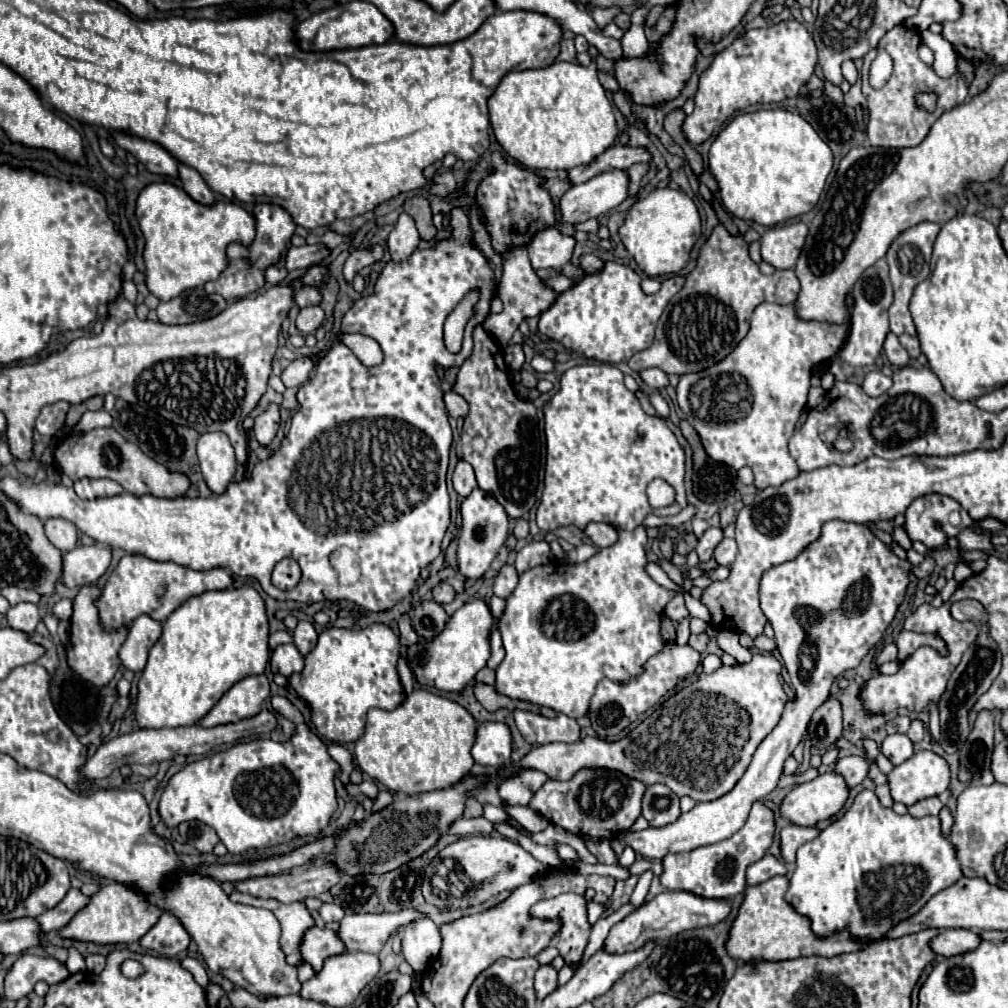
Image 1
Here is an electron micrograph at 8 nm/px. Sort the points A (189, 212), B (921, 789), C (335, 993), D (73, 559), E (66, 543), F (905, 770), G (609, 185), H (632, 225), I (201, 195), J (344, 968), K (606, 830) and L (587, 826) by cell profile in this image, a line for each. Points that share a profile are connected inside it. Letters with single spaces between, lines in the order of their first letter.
A
B F
C J
D
E
G
H
I
K L

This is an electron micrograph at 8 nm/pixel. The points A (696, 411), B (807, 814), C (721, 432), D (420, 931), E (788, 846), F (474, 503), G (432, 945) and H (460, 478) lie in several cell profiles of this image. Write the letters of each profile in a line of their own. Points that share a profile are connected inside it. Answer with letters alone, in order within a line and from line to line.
A C
B
D G
E
F
H

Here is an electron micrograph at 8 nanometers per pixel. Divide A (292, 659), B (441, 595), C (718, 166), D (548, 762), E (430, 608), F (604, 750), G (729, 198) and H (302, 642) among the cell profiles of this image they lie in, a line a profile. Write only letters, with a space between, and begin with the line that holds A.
A
B
C G
D F
E
H

